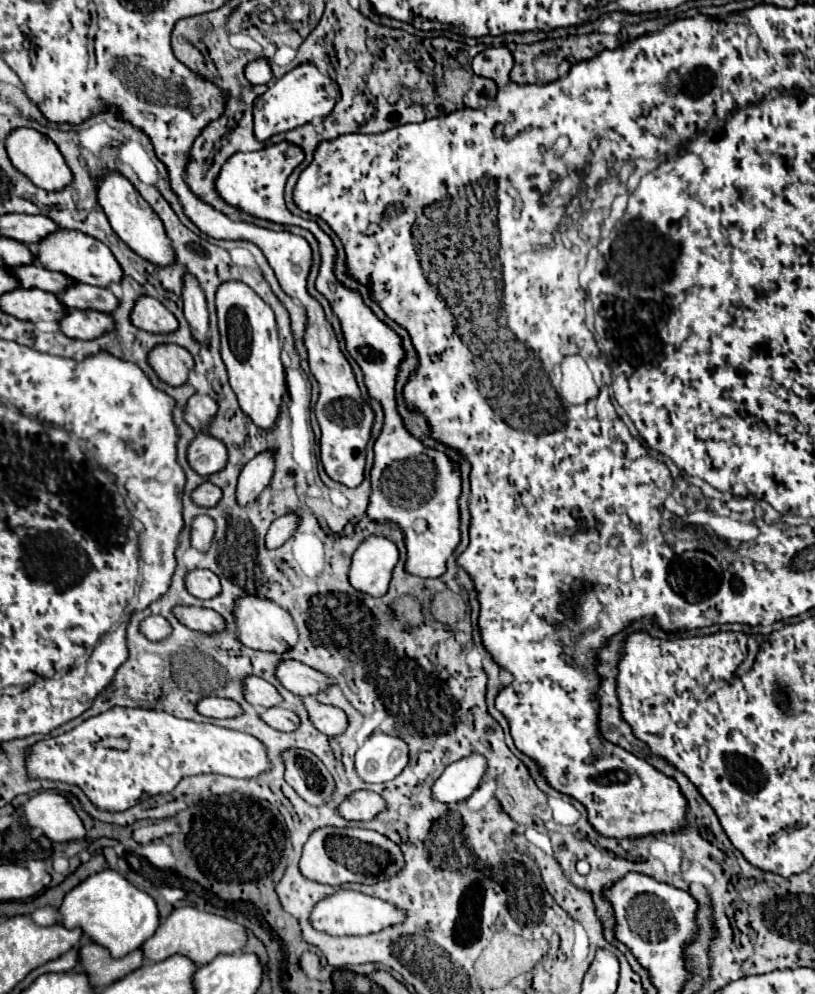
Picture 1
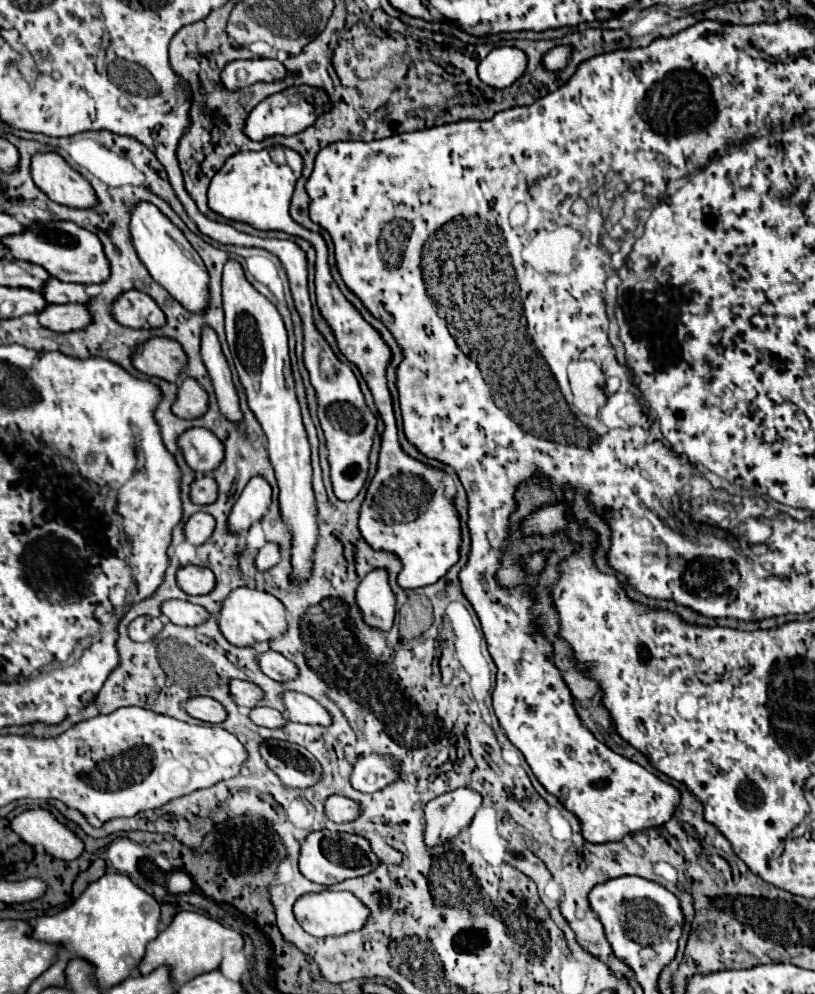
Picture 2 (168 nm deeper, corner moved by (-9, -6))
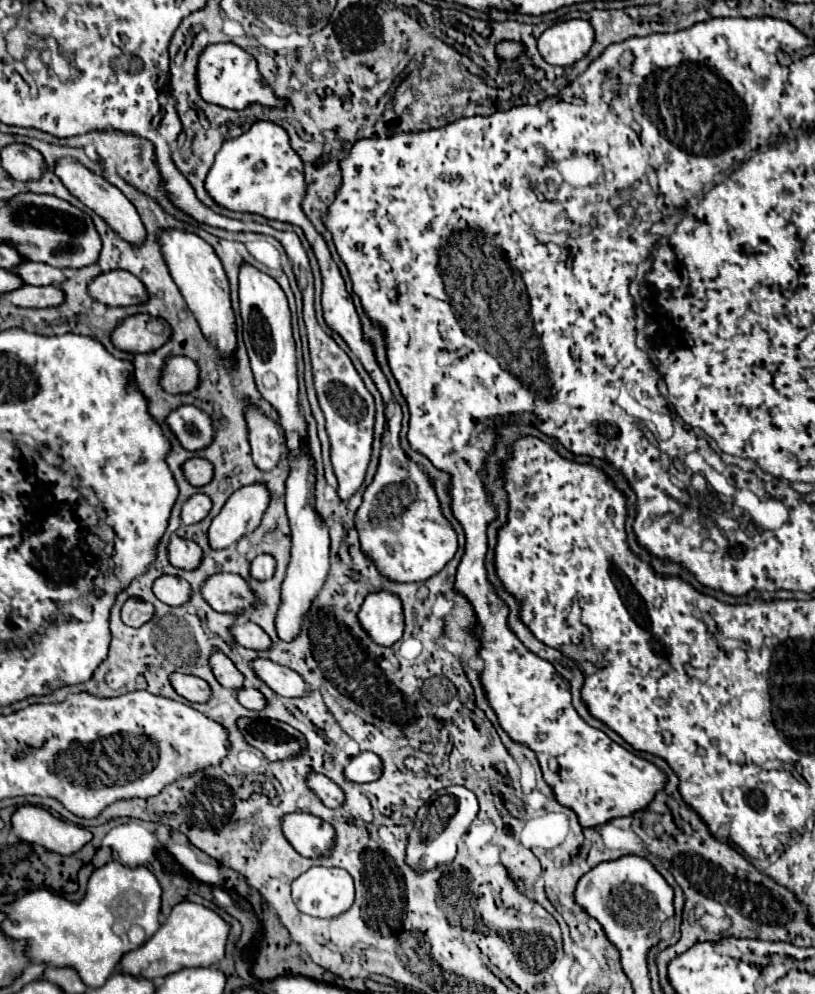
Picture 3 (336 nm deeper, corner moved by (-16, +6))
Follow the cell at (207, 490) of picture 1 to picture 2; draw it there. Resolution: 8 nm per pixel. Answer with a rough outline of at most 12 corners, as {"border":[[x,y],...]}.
{"border":[[209,474],[191,484],[191,500],[203,506],[217,500],[217,482]]}

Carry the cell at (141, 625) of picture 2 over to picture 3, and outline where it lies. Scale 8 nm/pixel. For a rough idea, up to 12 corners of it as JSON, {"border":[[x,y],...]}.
{"border":[[128,598],[124,624],[138,628],[154,616],[150,602]]}

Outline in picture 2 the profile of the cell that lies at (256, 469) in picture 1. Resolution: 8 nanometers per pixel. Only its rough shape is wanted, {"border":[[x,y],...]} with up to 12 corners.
{"border":[[253,476],[231,510],[231,532],[267,512],[269,482]]}

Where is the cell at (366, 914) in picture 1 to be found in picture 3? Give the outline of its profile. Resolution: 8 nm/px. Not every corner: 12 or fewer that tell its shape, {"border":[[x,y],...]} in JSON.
{"border":[[312,866],[292,882],[300,912],[334,918],[354,902],[352,876]]}

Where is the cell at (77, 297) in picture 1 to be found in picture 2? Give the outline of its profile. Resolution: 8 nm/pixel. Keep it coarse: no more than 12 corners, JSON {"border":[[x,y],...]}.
{"border":[[51,278],[41,294],[49,304],[89,304],[83,284]]}

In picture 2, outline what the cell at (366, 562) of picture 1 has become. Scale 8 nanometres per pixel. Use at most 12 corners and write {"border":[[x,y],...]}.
{"border":[[373,568],[357,588],[365,622],[389,630],[395,594],[385,568]]}

